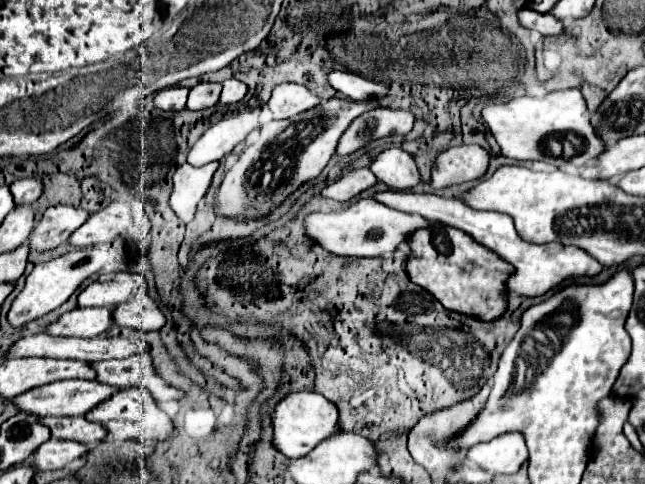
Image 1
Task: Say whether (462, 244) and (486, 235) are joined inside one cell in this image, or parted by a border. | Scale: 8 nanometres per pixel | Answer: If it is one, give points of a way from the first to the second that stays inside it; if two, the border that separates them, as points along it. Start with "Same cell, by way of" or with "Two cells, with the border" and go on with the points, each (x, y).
Two cells, with the border (430, 222), (444, 222), (450, 227), (460, 229), (462, 232), (470, 235), (477, 243), (484, 245), (512, 266)

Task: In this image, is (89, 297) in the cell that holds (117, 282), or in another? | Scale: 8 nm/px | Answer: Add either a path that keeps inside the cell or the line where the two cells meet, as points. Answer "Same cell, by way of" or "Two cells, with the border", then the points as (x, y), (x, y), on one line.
Same cell, by way of (104, 295)

